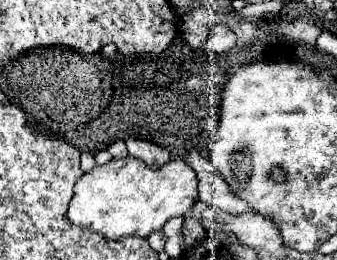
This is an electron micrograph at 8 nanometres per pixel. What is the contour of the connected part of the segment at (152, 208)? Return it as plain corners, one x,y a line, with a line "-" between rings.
126,156
104,166
94,166
76,182
68,206
68,220
74,226
98,232
106,240
126,236
148,238
150,232
160,230
170,218
186,216
196,198
196,174
180,158
170,160
160,170
152,170
138,158

